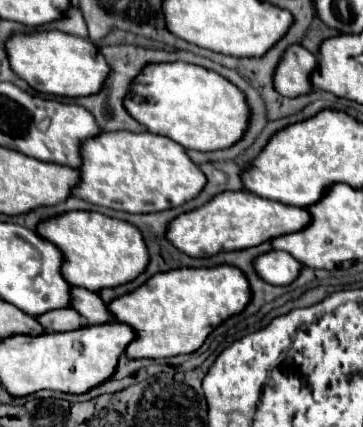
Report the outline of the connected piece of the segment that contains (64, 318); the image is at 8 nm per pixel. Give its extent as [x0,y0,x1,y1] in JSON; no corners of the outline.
[38,308,84,332]

